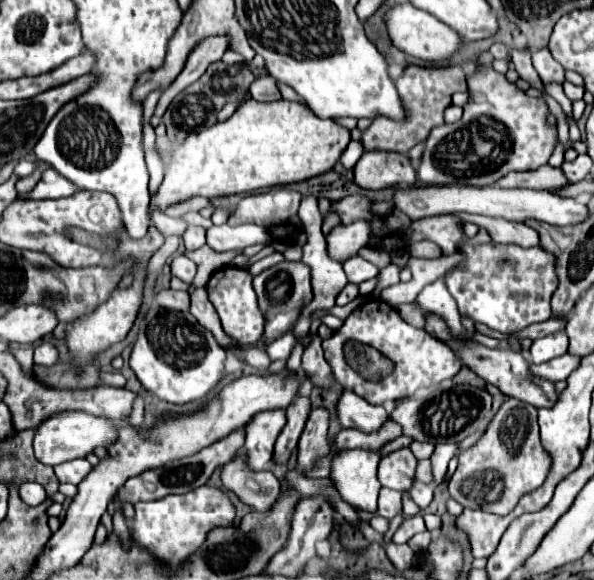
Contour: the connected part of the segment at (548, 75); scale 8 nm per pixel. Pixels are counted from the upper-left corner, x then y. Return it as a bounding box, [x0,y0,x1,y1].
[532,47,564,83]

